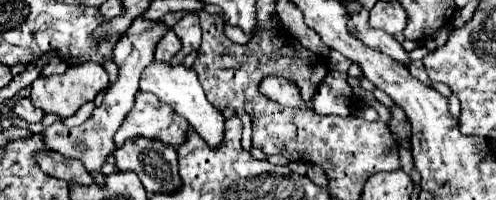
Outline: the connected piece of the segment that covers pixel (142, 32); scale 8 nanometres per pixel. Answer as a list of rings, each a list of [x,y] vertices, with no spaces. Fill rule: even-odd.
[[[138,17],[134,21],[134,25],[128,29],[126,37],[120,37],[120,41],[114,45],[114,61],[118,65],[118,79],[116,79],[114,85],[108,87],[102,105],[94,109],[92,117],[78,127],[66,127],[62,121],[56,121],[54,125],[50,125],[42,131],[44,145],[48,149],[64,153],[66,157],[80,159],[84,163],[84,167],[88,169],[88,173],[94,177],[96,183],[104,183],[104,175],[100,173],[100,167],[106,161],[106,157],[110,155],[110,151],[114,149],[114,133],[120,127],[122,119],[126,117],[128,109],[132,109],[134,97],[138,93],[140,75],[154,61],[154,47],[166,31],[168,29],[162,23],[146,21],[146,19]]]

